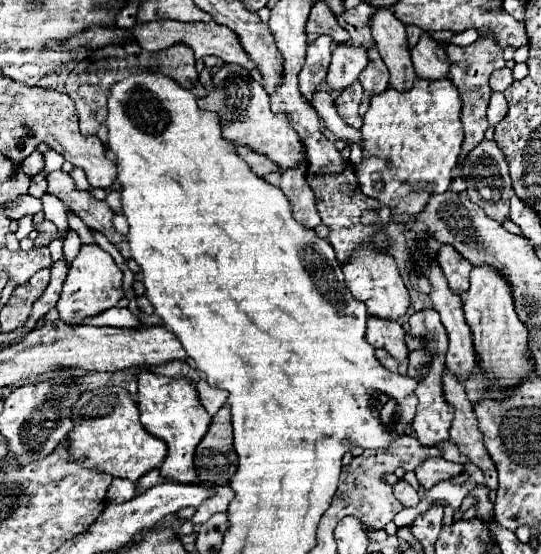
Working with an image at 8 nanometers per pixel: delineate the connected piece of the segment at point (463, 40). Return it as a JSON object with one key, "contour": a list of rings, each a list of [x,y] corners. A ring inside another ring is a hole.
{"contour":[[[472,28],[457,34],[450,40],[442,41],[440,42],[440,44],[444,45],[446,43],[446,44],[456,44],[459,46],[467,46],[472,44],[476,40],[477,40],[477,30]]]}

